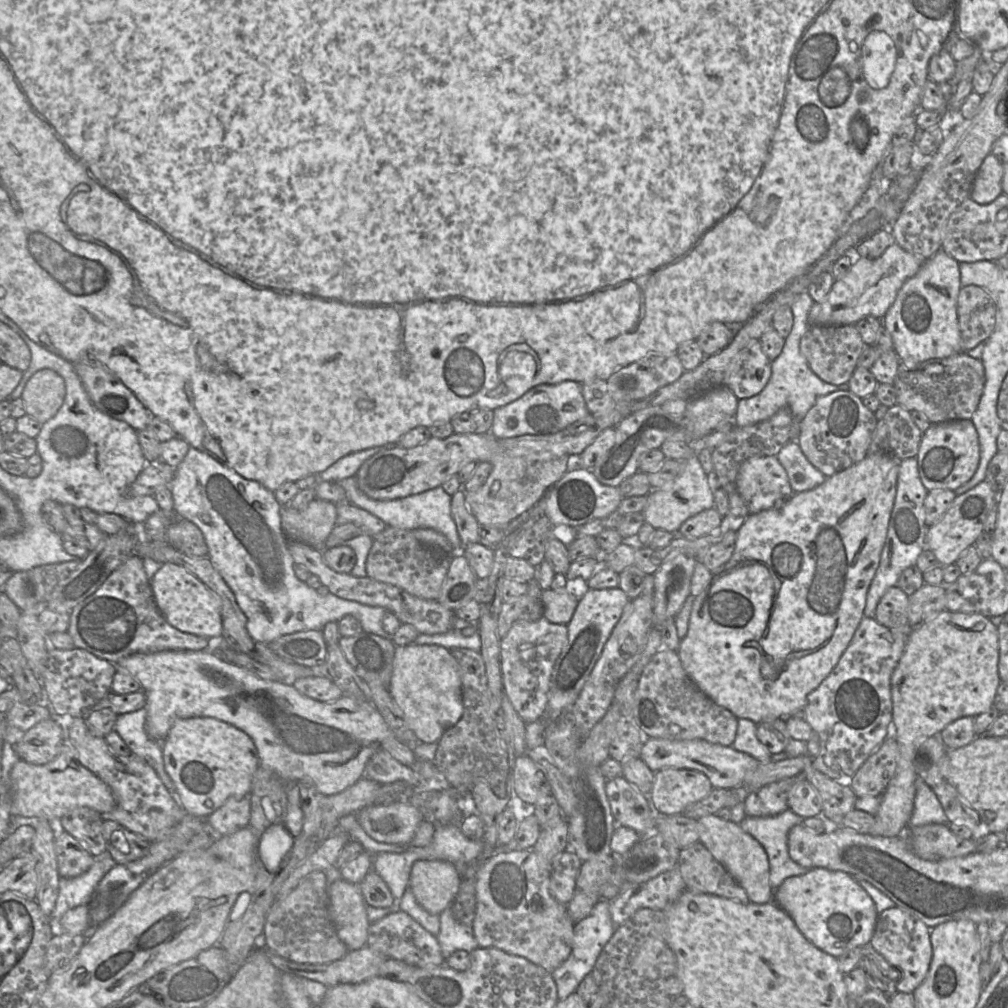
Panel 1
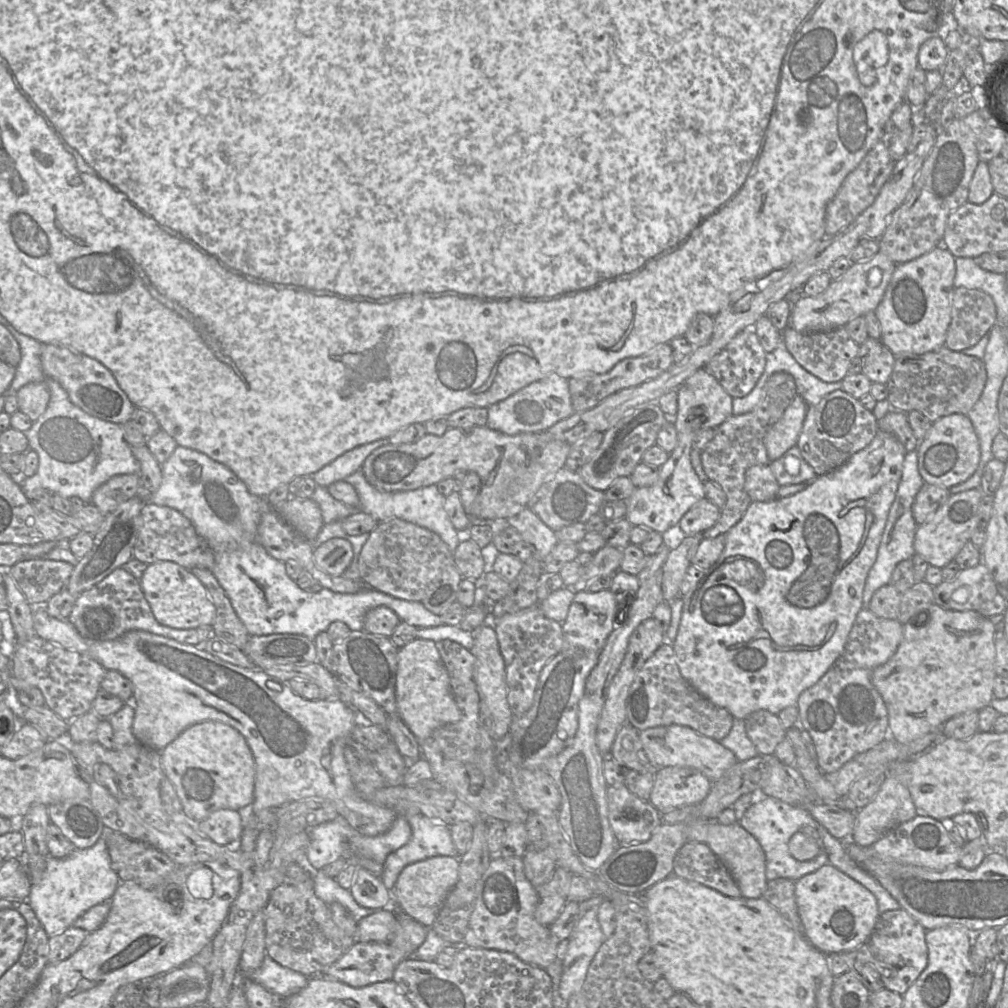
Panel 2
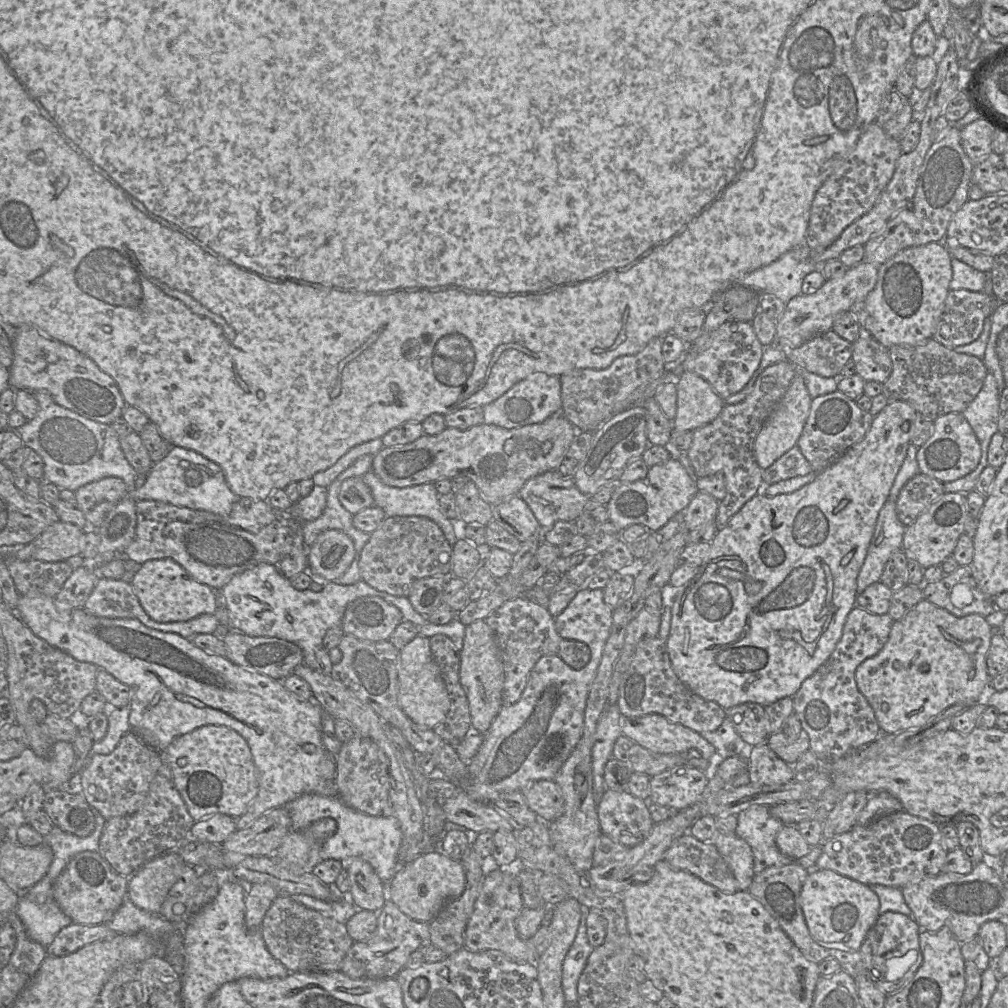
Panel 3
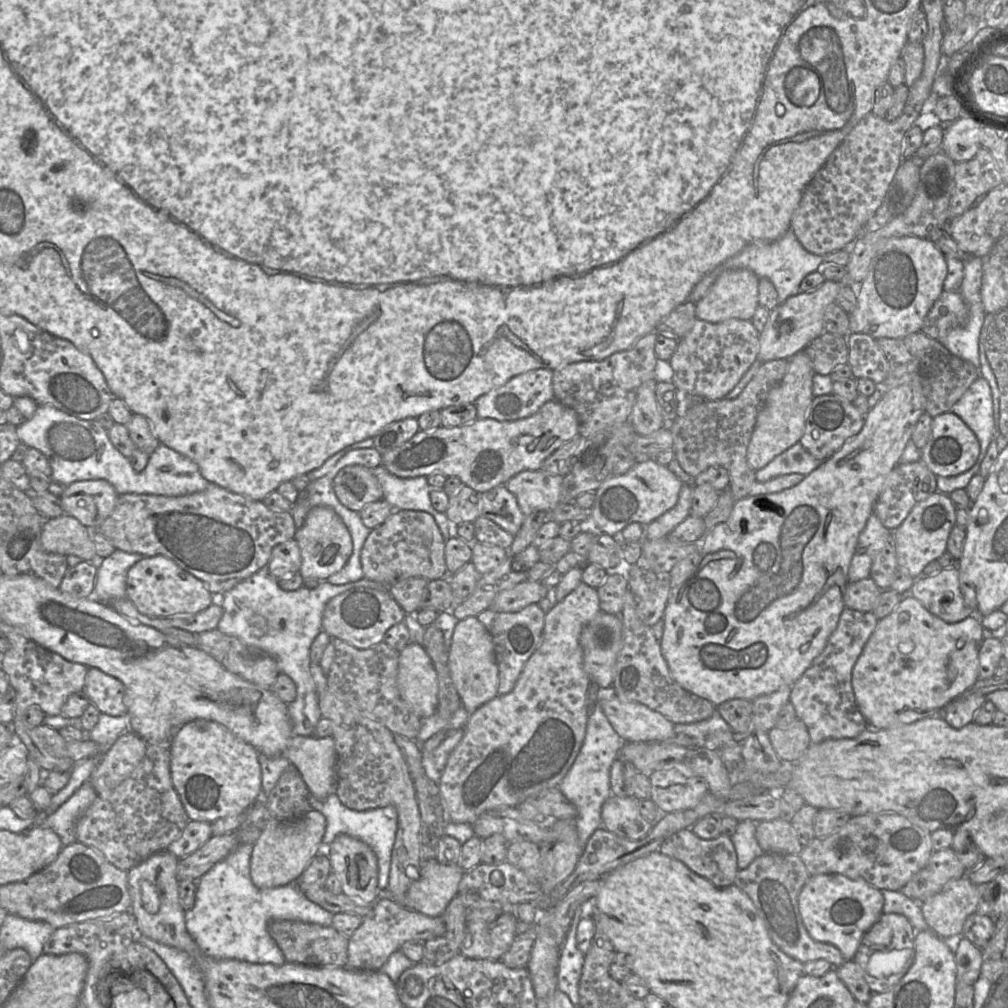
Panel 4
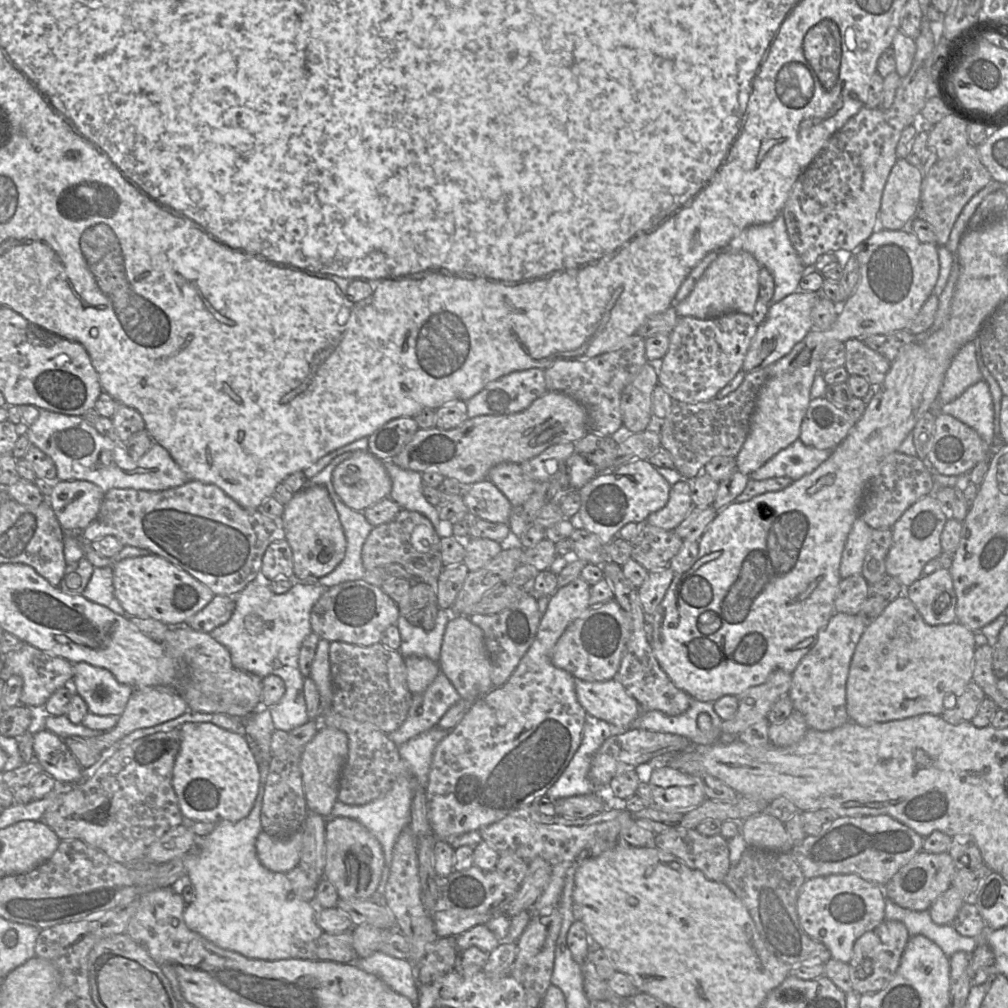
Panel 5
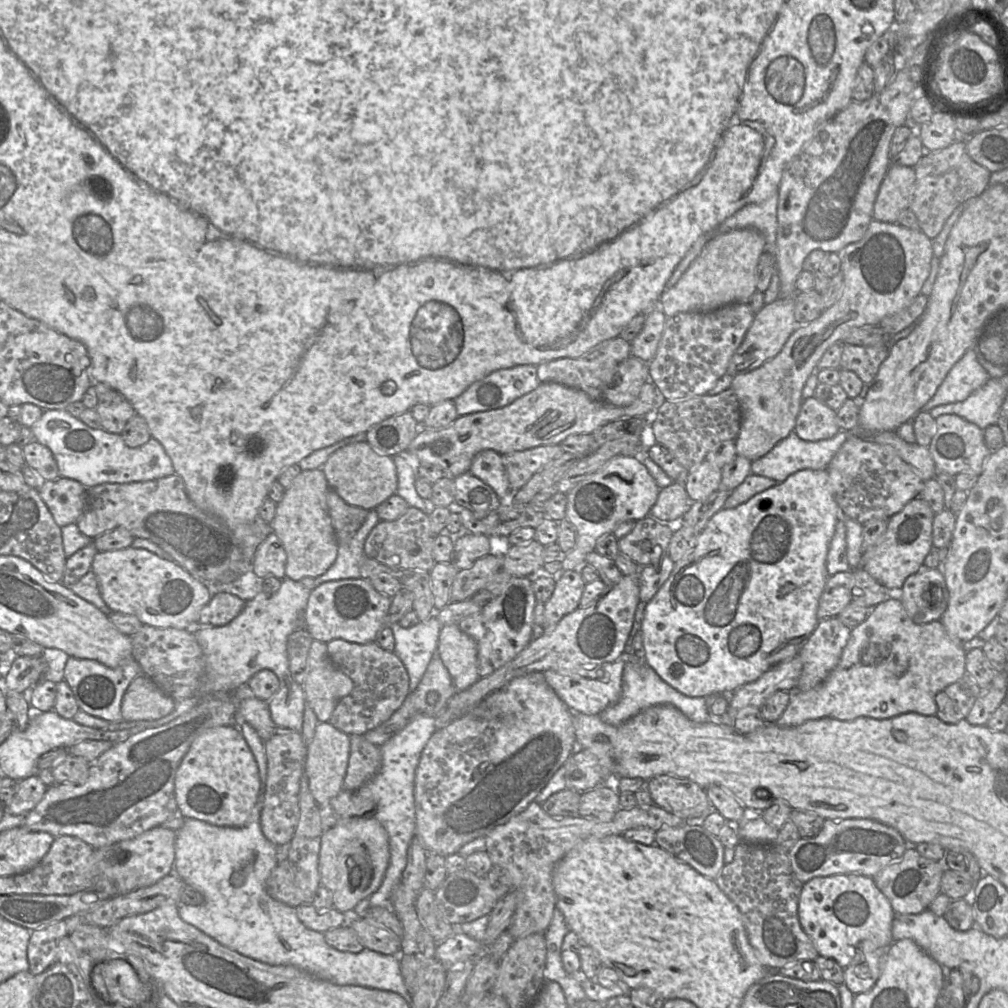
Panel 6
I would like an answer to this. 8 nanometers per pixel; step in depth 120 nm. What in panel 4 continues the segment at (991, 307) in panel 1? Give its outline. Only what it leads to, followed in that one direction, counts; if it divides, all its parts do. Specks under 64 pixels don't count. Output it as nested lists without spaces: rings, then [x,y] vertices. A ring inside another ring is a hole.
[[[943,291],[924,320],[921,332],[941,342],[953,329],[964,327],[968,307],[959,291]]]

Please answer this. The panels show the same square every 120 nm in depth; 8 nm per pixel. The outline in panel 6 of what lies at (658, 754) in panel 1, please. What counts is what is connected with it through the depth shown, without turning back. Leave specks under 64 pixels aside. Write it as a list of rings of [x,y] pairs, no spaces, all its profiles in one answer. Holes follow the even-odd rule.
[[[624,652],[616,661],[603,665],[603,676],[598,679],[586,678],[577,674],[561,674],[552,670],[543,672],[548,685],[558,697],[573,711],[596,715],[615,704],[622,694],[622,676],[628,655]]]

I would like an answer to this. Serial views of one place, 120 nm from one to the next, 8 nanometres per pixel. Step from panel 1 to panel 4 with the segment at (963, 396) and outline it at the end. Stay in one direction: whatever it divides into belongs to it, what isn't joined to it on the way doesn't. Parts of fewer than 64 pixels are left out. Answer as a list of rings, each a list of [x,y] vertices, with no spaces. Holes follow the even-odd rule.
[[[921,331],[903,338],[879,338],[877,343],[889,363],[888,375],[878,387],[888,391],[908,382],[919,382],[926,398],[925,413],[933,418],[951,411],[953,405],[980,377],[980,370],[972,363],[952,354],[939,341]]]

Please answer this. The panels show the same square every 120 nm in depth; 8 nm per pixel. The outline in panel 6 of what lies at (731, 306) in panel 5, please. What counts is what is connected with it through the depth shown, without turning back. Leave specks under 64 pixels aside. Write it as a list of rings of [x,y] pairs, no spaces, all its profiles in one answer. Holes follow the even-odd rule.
[[[735,229],[712,237],[711,233],[705,234],[689,249],[667,281],[659,299],[660,309],[672,317],[681,312],[711,312],[732,303],[748,304],[757,290],[756,267],[765,250],[764,236],[754,229]]]

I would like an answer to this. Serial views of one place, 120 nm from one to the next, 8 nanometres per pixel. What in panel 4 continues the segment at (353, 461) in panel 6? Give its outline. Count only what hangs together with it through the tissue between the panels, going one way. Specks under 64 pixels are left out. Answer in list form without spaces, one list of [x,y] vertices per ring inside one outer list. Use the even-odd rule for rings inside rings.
[[[361,465],[342,468],[334,478],[333,489],[340,503],[355,512],[360,512],[366,505],[383,499],[383,489],[373,474],[373,468]]]

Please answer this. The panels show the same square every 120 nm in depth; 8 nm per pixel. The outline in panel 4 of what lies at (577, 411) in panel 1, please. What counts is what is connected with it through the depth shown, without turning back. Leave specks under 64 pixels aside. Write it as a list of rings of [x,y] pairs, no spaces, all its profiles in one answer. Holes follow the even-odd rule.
[[[537,369],[517,375],[505,384],[481,395],[473,404],[477,418],[515,421],[534,415],[546,402],[554,399],[553,370]]]

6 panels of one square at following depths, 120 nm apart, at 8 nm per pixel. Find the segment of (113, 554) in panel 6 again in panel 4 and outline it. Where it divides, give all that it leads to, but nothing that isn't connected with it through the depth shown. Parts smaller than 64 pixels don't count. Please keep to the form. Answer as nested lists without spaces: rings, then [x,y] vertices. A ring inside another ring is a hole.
[[[72,516],[47,519],[41,530],[41,546],[48,553],[75,555],[83,561],[98,562],[91,531]],[[162,555],[143,557],[127,572],[126,598],[148,617],[192,616],[208,608],[215,597],[201,580]]]

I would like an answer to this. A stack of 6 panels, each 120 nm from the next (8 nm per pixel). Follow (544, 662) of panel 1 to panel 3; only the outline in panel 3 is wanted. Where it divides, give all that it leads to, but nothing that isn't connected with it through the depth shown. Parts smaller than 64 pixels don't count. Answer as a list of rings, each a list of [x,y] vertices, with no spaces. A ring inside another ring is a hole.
[[[527,598],[506,601],[484,619],[496,636],[503,662],[503,705],[512,705],[519,700],[531,669],[541,657],[556,654],[574,669],[583,668],[590,661],[589,647],[580,641],[563,639],[555,629],[554,619],[546,608]]]

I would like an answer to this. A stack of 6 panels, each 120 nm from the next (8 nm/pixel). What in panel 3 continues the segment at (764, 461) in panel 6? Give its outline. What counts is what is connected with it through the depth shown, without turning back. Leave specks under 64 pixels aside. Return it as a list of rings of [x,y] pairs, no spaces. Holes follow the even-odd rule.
[[[796,445],[763,470],[763,481],[764,485],[771,485],[812,471],[812,466]]]

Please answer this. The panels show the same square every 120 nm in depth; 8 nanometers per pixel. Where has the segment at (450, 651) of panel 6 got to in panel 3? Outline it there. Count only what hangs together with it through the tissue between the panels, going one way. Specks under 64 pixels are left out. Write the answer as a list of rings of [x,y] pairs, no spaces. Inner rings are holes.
[[[477,620],[465,628],[459,677],[468,699],[472,728],[484,734],[503,706],[504,685],[504,667],[496,636],[484,620]]]

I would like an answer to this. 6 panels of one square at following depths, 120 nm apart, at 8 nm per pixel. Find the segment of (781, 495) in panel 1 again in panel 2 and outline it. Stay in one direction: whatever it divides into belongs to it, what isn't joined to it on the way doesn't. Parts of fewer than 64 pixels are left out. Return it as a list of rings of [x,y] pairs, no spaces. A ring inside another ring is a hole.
[[[754,465],[746,471],[745,489],[752,501],[767,502],[778,497],[780,485],[769,465]]]

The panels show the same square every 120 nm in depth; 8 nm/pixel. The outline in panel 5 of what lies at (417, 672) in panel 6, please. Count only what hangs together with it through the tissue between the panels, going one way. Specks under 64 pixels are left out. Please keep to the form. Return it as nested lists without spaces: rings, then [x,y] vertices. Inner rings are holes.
[[[439,609],[433,630],[425,631],[421,626],[415,627],[406,617],[400,616],[396,623],[401,636],[399,653],[404,658],[419,656],[439,662],[443,635],[450,618],[449,611]]]

